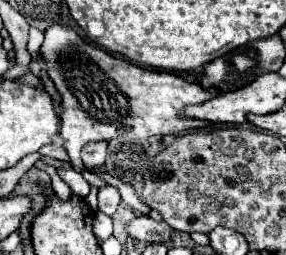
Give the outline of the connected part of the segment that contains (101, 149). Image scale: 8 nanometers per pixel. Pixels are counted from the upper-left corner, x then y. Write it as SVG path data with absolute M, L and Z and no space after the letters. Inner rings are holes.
M99 140L99 142L89 142L83 150L81 150L81 160L85 164L85 168L97 168L105 164L105 156L107 156L107 142Z

